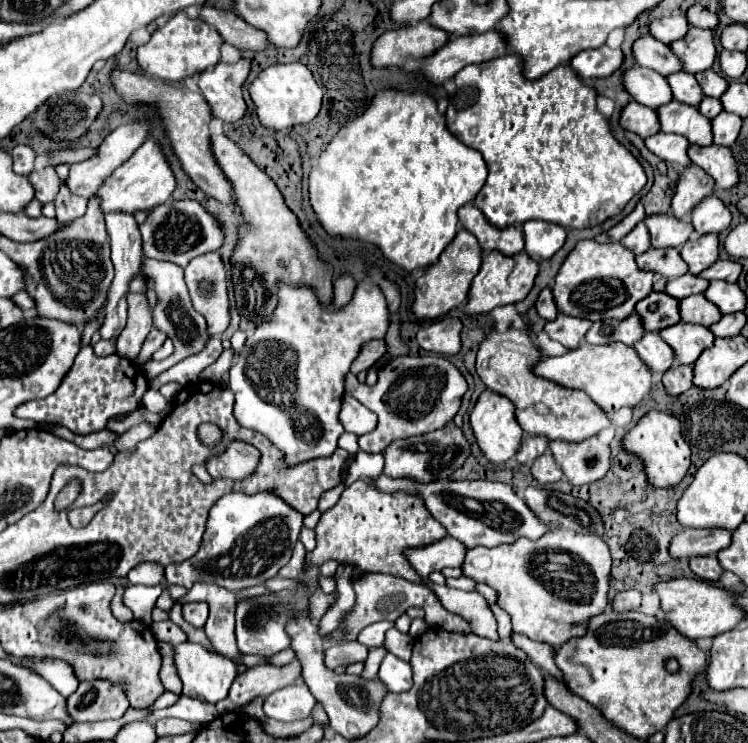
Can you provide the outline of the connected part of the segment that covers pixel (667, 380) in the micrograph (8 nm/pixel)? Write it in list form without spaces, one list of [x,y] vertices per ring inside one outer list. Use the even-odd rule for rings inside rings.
[[[673,364],[663,374],[663,384],[669,394],[681,394],[693,386],[693,366],[691,364]]]

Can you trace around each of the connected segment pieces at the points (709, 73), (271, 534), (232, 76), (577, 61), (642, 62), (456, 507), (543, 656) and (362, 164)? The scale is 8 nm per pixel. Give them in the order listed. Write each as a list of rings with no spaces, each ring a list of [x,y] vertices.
[[[703,70],[703,72],[699,72],[697,80],[699,80],[705,96],[721,98],[723,92],[729,88],[729,80],[723,78],[721,74],[717,74],[715,70]]]
[[[271,490],[257,494],[225,494],[211,506],[199,552],[183,564],[167,566],[165,578],[169,584],[179,584],[187,590],[193,588],[195,582],[219,584],[231,592],[253,588],[277,576],[279,568],[289,562],[301,526],[303,514],[295,512],[285,500],[279,500]]]
[[[241,58],[237,64],[219,62],[215,68],[201,72],[199,88],[211,106],[215,118],[237,122],[245,116],[247,104],[243,100],[243,82],[251,70],[251,60]]]
[[[601,46],[595,50],[579,52],[571,58],[569,64],[581,78],[607,78],[621,68],[623,52],[619,48],[613,50],[609,46]]]
[[[643,36],[633,44],[633,54],[639,66],[651,68],[663,76],[669,76],[671,72],[679,72],[679,60],[671,56],[671,46],[663,44],[661,40],[655,40],[653,36]]]
[[[379,476],[375,478],[375,484],[385,490],[385,492],[409,492],[409,494],[421,494],[425,498],[425,504],[429,508],[429,512],[447,528],[449,536],[457,538],[459,542],[463,542],[467,548],[475,548],[475,546],[499,546],[499,544],[515,544],[515,540],[519,538],[529,538],[529,540],[539,540],[539,536],[543,536],[545,532],[551,530],[549,524],[543,524],[543,520],[539,520],[531,508],[527,508],[527,502],[523,498],[519,498],[515,494],[515,490],[509,484],[503,482],[489,482],[489,480],[459,480],[459,482],[429,482],[429,484],[415,484],[409,480],[391,480],[389,476]]]
[[[513,634],[513,644],[519,646],[519,648],[523,648],[529,654],[529,658],[543,672],[547,672],[549,676],[555,676],[559,682],[563,682],[563,676],[559,676],[559,668],[555,668],[555,648],[553,646],[529,640],[527,636],[521,636],[521,634]]]
[[[387,88],[383,92],[377,92],[371,100],[371,106],[367,108],[367,112],[357,116],[357,120],[347,122],[333,136],[333,140],[325,146],[325,150],[319,156],[317,168],[309,174],[309,200],[311,200],[311,206],[317,214],[319,222],[323,224],[323,228],[327,232],[339,234],[339,236],[345,236],[345,238],[359,238],[359,240],[365,240],[365,242],[373,242],[383,250],[387,260],[391,260],[391,262],[395,262],[401,268],[411,272],[413,268],[417,268],[417,266],[425,268],[439,258],[443,248],[457,234],[457,210],[477,196],[477,192],[485,184],[485,178],[487,178],[487,164],[485,164],[483,156],[479,156],[479,152],[467,148],[465,144],[455,140],[455,136],[451,136],[451,132],[447,132],[445,118],[439,114],[437,104],[435,104],[431,94],[427,94],[427,92],[401,92],[401,90],[395,90],[395,88]]]

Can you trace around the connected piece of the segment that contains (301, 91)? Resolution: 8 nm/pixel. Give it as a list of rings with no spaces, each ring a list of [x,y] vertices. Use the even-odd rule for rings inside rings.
[[[301,62],[277,64],[265,68],[249,86],[249,94],[251,100],[255,102],[259,120],[273,130],[289,130],[295,124],[311,122],[321,108],[321,96],[323,96],[311,70]]]

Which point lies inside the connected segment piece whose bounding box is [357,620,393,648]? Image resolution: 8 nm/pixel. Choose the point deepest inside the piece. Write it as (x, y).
(373, 635)

